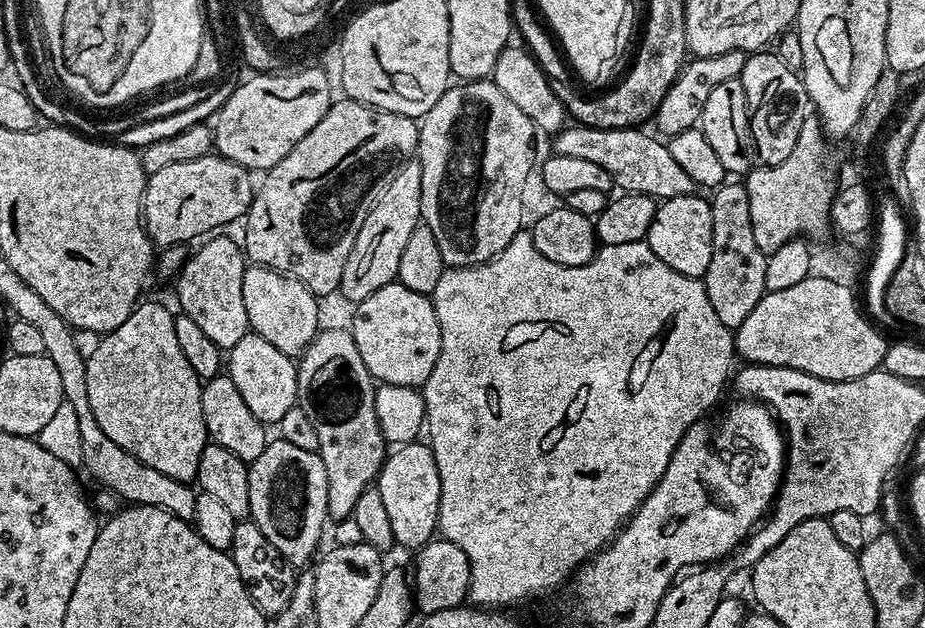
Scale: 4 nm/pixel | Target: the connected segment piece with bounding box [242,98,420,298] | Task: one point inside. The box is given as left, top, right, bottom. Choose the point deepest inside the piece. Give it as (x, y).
(304, 216)

